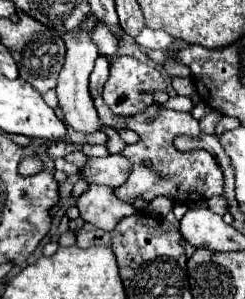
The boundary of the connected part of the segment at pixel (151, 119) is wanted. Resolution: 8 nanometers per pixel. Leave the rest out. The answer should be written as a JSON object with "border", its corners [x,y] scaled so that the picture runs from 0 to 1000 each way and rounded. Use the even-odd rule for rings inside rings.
{"border":[[[404,187],[388,207],[388,234],[363,254],[363,308],[371,308],[371,328],[388,334],[388,361],[396,361],[412,408],[453,428],[535,428],[543,441],[567,448],[567,475],[510,488],[494,502],[494,515],[510,528],[527,528],[527,542],[535,542],[535,582],[502,622],[461,629],[461,649],[478,649],[486,669],[510,669],[527,682],[543,682],[559,662],[616,676],[641,656],[673,656],[706,676],[731,669],[747,682],[796,682],[796,676],[820,676],[820,669],[845,669],[869,656],[902,656],[910,649],[910,569],[886,548],[886,535],[837,502],[731,508],[706,488],[706,462],[731,448],[812,455],[820,448],[812,408],[771,375],[714,375],[714,368],[657,361],[641,348],[600,355],[592,381],[551,381],[535,395],[486,395],[469,381],[453,381],[453,368],[437,361],[437,348],[412,328],[420,281],[429,281],[437,254],[445,254],[445,201],[429,187]],[[584,535],[608,535],[624,555],[584,562],[576,555]]]}

